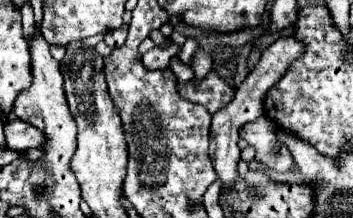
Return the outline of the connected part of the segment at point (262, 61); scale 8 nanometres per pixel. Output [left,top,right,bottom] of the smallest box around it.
[210,37,304,191]

